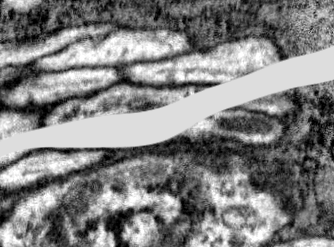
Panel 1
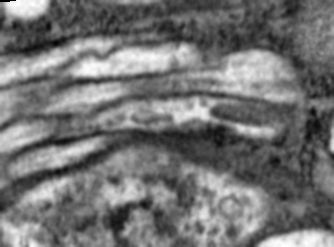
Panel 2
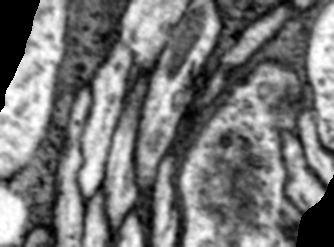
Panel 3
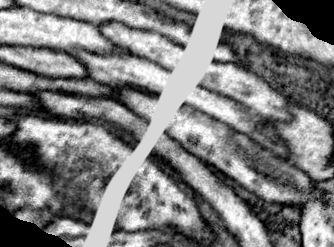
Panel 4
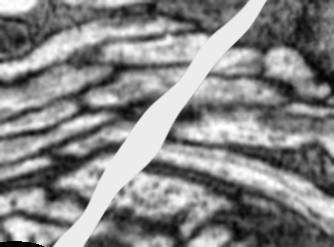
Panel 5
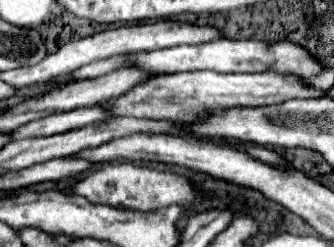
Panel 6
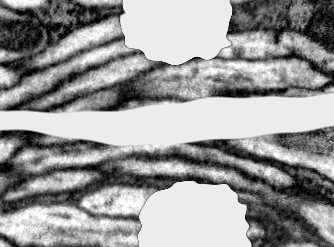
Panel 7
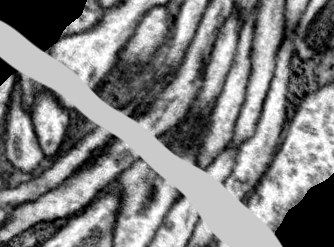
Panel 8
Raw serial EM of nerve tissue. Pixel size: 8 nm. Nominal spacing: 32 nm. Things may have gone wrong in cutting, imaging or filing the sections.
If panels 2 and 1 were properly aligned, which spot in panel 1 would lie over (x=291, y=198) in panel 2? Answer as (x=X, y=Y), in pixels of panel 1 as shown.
(x=294, y=207)

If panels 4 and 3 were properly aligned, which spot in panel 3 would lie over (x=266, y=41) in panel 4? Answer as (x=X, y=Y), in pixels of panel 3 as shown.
(x=66, y=50)

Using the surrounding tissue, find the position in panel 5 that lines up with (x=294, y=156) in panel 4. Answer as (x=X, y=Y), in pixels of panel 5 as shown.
(x=280, y=96)

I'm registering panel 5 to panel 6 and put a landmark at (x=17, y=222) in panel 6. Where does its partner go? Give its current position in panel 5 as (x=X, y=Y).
(x=5, y=213)

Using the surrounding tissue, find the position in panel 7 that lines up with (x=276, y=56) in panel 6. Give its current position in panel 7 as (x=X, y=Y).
(x=276, y=45)

